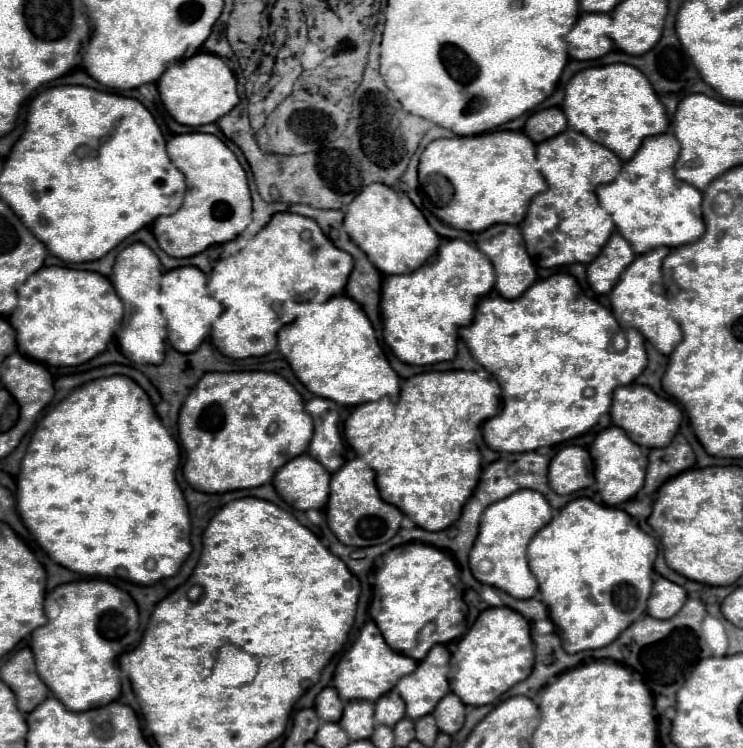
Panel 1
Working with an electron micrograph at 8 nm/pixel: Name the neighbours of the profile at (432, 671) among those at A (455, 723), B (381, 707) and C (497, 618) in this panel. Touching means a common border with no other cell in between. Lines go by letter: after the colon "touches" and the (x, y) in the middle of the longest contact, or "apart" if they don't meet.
A: touches (439, 701)
B: touches (402, 701)
C: touches (447, 672)

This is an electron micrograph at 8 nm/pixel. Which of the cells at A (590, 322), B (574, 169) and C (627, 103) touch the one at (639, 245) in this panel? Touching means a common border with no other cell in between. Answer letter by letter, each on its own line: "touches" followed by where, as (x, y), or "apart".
A: apart
B: touches (602, 206)
C: touches (642, 142)

